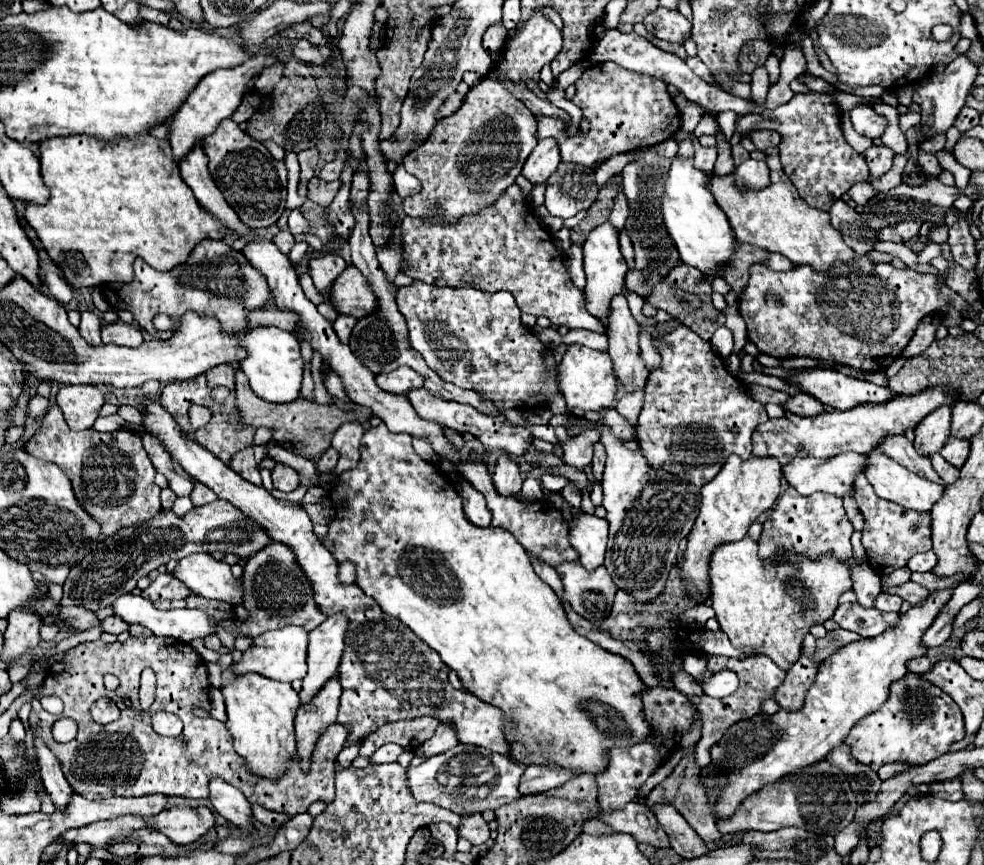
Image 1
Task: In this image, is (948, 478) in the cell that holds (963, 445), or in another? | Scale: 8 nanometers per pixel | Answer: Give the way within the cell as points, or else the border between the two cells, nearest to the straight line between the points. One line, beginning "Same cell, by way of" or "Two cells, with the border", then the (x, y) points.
Two cells, with the border (941, 453), (941, 456), (949, 464), (960, 469)

